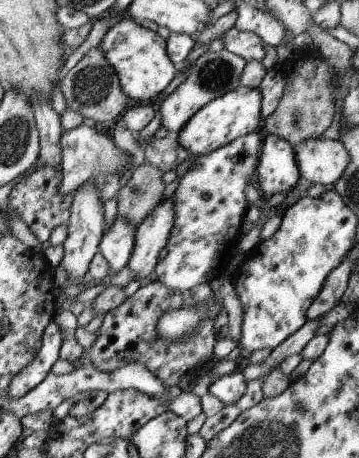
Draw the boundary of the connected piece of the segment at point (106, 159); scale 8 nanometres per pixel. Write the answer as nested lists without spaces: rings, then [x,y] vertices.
[[[84,122],[81,126],[75,126],[71,130],[61,133],[61,182],[57,186],[57,192],[61,196],[67,196],[77,190],[89,178],[95,178],[99,174],[119,174],[121,176],[131,167],[131,156],[127,152],[116,148],[113,140],[95,132],[91,123]]]

